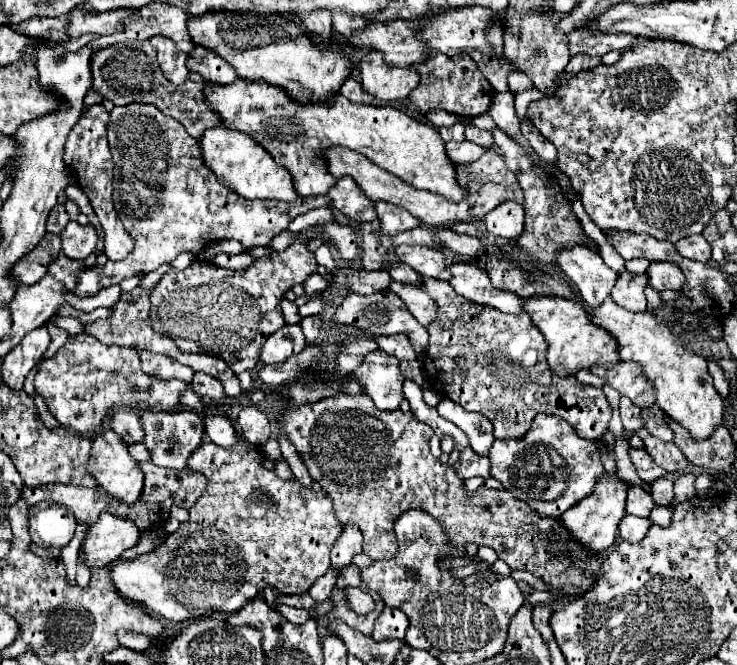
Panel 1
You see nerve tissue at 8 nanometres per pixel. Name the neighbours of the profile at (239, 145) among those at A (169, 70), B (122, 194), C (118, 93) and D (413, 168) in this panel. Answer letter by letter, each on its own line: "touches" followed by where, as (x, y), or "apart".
A: apart
B: touches (231, 188)
C: touches (208, 129)
D: touches (269, 153)

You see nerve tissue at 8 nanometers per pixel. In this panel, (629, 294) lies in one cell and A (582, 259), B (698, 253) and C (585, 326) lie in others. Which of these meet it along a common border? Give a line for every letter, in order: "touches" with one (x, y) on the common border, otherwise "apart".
A: touches (614, 285)
B: apart
C: apart

